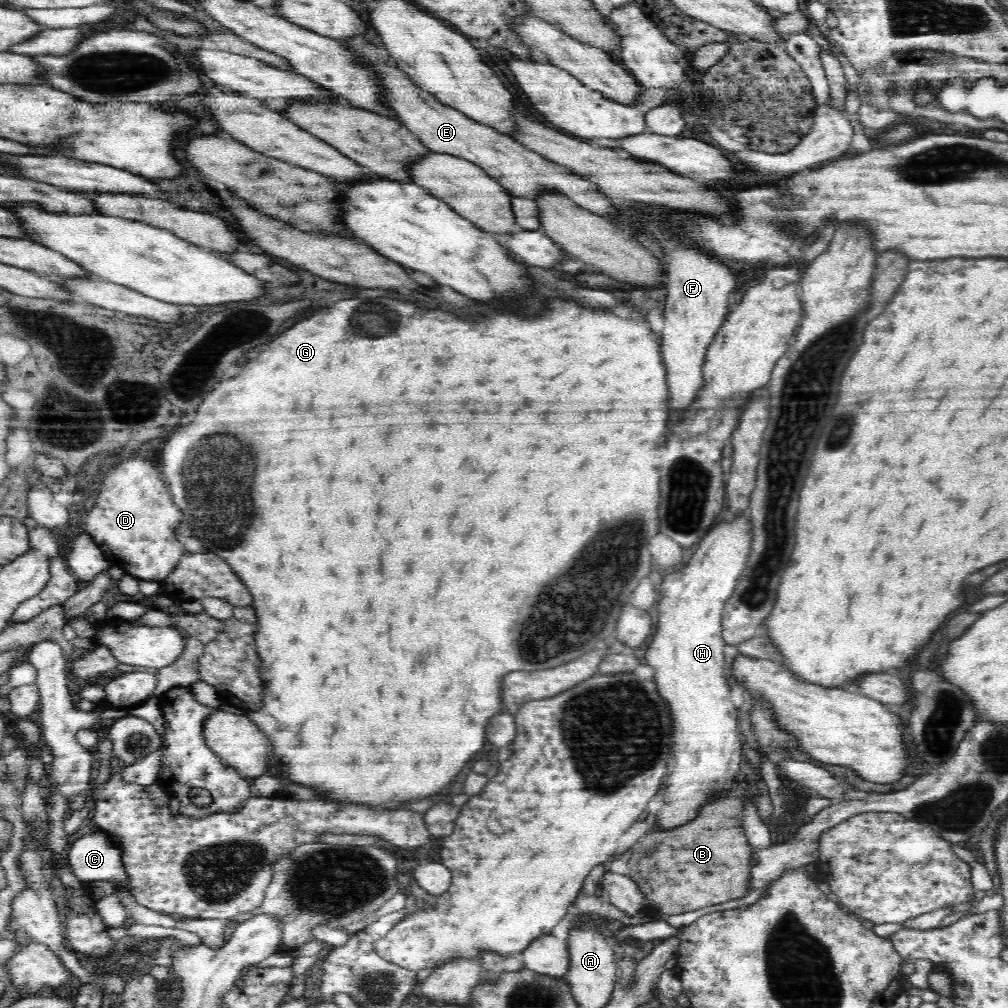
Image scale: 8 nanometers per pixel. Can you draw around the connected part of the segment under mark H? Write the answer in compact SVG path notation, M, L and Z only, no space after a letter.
M745 514L736 515L732 521L722 521L715 525L703 540L688 563L678 572L665 575L658 584L657 609L658 626L652 636L652 642L645 654L647 666L653 671L653 679L660 695L670 704L674 718L674 758L676 768L670 776L670 788L666 792L666 806L656 814L658 824L664 829L676 828L686 824L697 815L699 808L720 792L732 788L734 778L738 776L738 766L742 758L742 742L738 731L737 708L732 703L730 685L727 683L726 658L724 657L724 637L722 637L722 612L727 601L738 586L738 580L748 564L752 526Z

